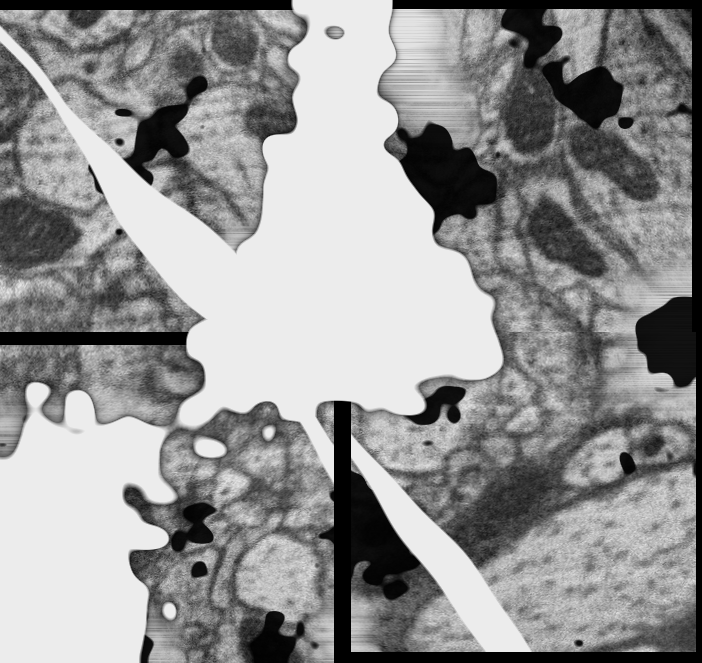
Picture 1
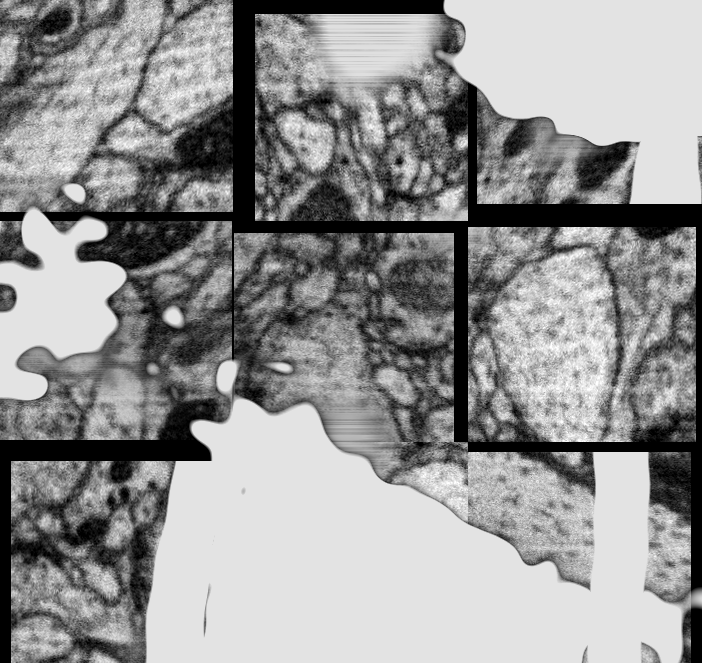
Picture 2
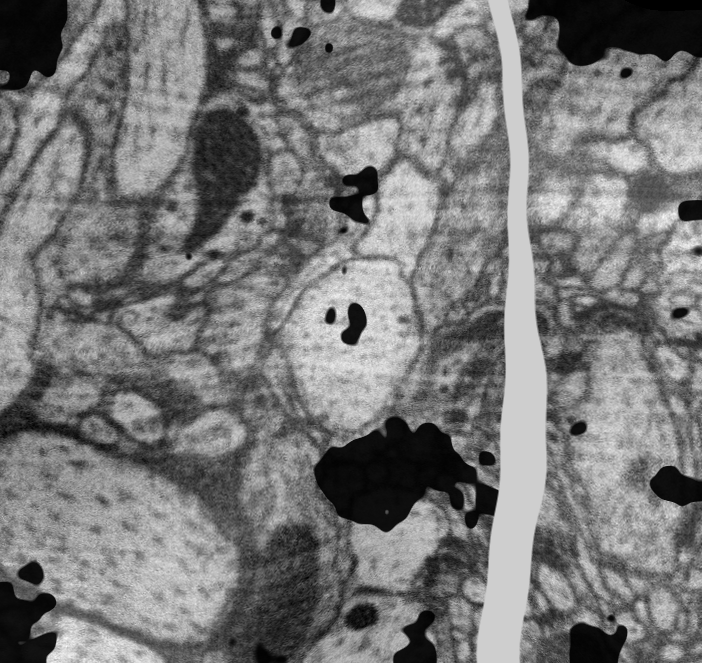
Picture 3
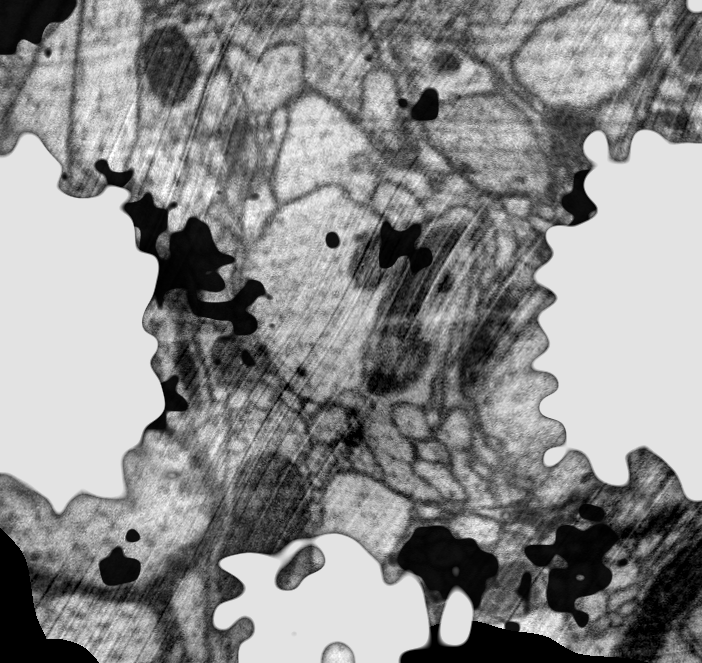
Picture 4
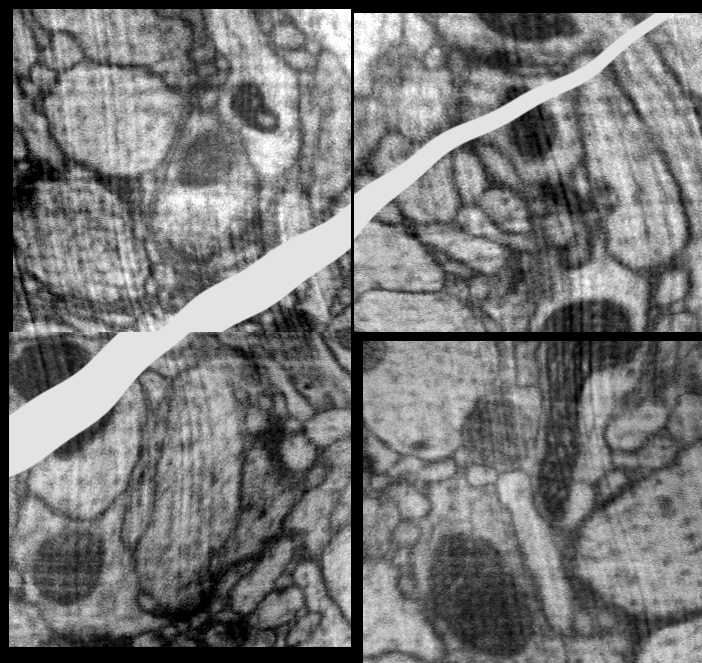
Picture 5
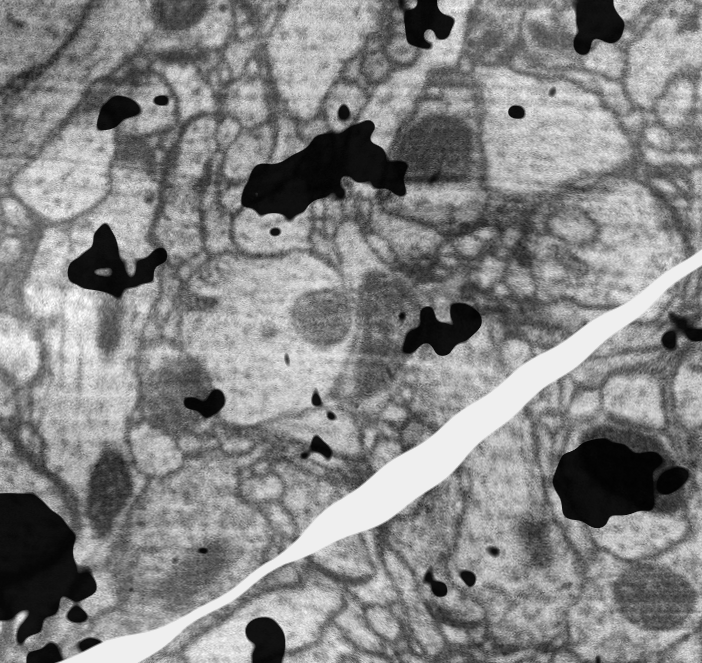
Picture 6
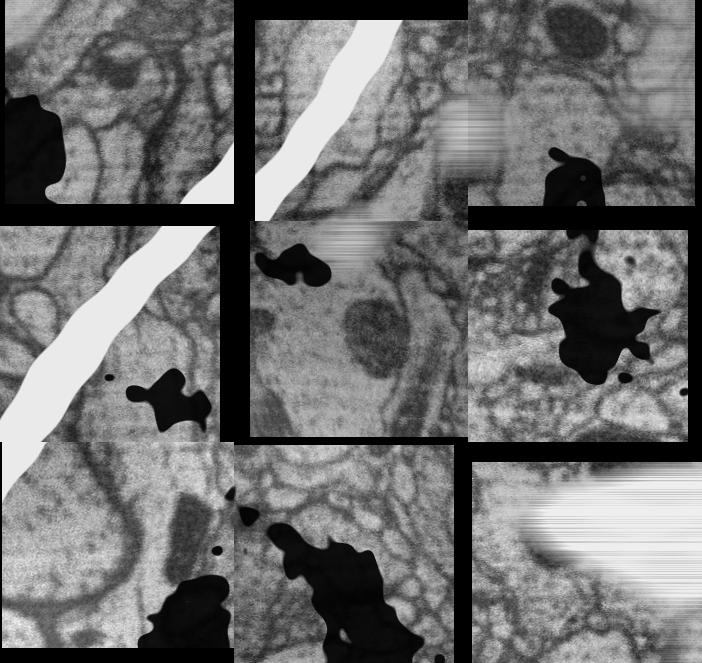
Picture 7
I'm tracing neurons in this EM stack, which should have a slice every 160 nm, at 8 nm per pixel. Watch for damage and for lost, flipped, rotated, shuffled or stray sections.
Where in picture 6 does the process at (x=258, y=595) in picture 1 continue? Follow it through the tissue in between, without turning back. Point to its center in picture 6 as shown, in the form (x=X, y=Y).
(x=285, y=619)

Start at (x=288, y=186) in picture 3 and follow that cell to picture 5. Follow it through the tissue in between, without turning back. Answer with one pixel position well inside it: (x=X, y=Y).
(x=470, y=177)

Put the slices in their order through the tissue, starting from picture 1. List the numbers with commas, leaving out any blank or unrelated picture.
1, 2, 3, 4, 5, 6, 7

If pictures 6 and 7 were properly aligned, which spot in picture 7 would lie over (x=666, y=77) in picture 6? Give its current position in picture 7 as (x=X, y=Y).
(x=688, y=51)

